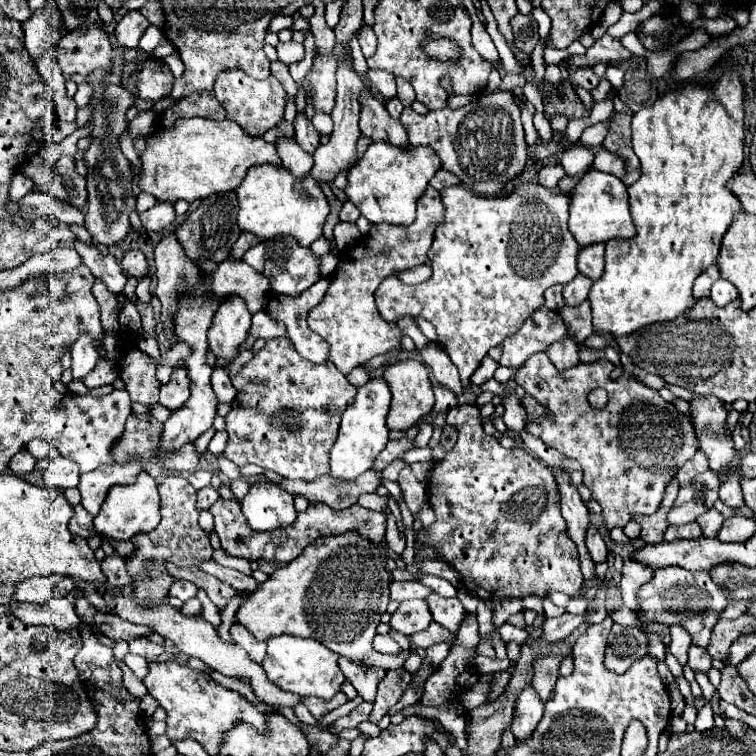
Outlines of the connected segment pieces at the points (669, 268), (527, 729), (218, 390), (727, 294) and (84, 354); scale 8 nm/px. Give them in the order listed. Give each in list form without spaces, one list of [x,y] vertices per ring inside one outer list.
[[[727,70],[729,78],[721,78],[711,86],[703,86],[703,84],[695,84],[689,82],[689,86],[675,86],[671,90],[665,90],[653,106],[639,110],[633,116],[633,150],[641,162],[641,176],[635,184],[631,184],[627,188],[629,194],[629,206],[631,206],[631,218],[633,224],[637,228],[637,236],[633,236],[631,240],[609,240],[607,242],[607,252],[605,252],[605,272],[603,276],[593,284],[591,292],[589,292],[589,302],[591,302],[591,310],[593,310],[593,326],[599,332],[609,332],[609,334],[631,334],[641,326],[653,324],[653,322],[663,322],[663,320],[675,320],[677,316],[681,316],[685,310],[689,310],[695,304],[695,298],[691,294],[691,286],[693,280],[711,264],[715,264],[717,256],[719,256],[719,246],[721,240],[727,232],[727,228],[731,226],[733,218],[737,216],[737,212],[743,212],[743,206],[739,202],[739,198],[727,188],[727,182],[739,174],[739,170],[743,168],[743,140],[745,140],[745,86],[741,82],[741,78],[737,76],[735,70]]]
[[[525,688],[517,698],[515,718],[511,724],[511,732],[515,740],[523,742],[525,738],[533,736],[533,730],[539,726],[543,716],[543,704],[533,688]]]
[[[215,368],[213,374],[211,374],[211,384],[213,384],[213,390],[215,390],[215,396],[219,402],[233,402],[235,398],[235,390],[233,390],[233,384],[231,384],[231,378],[227,374],[225,368]]]
[[[717,280],[715,284],[713,284],[713,288],[711,288],[711,300],[717,304],[717,306],[725,306],[725,304],[729,304],[729,302],[733,302],[733,300],[737,300],[737,288],[731,284],[731,282],[727,282],[727,280]]]
[[[81,336],[73,346],[71,346],[71,356],[73,356],[73,364],[71,364],[71,370],[73,370],[73,378],[75,380],[83,380],[97,364],[97,352],[91,344],[91,338],[89,336]]]

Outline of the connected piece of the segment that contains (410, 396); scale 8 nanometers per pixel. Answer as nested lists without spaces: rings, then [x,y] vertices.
[[[409,358],[409,360],[395,362],[395,364],[387,366],[383,372],[383,378],[389,384],[389,390],[393,394],[391,408],[387,414],[387,426],[389,426],[389,430],[409,430],[413,424],[417,424],[417,420],[423,414],[427,414],[431,410],[431,406],[435,402],[433,386],[429,380],[429,370],[423,362]]]

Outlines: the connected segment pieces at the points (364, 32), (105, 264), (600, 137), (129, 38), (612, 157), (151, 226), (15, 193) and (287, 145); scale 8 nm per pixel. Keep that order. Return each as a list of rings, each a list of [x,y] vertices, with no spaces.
[[[363,26],[359,30],[359,44],[361,44],[361,50],[363,50],[363,56],[369,58],[373,52],[375,52],[375,46],[377,46],[377,36],[373,32],[373,26]]]
[[[75,242],[75,250],[81,254],[83,264],[89,266],[89,270],[93,272],[95,278],[99,278],[109,292],[113,294],[121,294],[127,276],[123,274],[121,266],[117,264],[117,260],[111,254],[101,254],[95,246],[87,246],[83,242]]]
[[[599,122],[599,124],[593,124],[593,126],[585,128],[583,134],[581,134],[581,138],[579,138],[579,142],[583,146],[587,146],[587,148],[597,148],[605,140],[605,134],[607,134],[607,126]]]
[[[129,10],[115,26],[115,36],[121,46],[127,48],[137,48],[139,38],[143,36],[145,28],[149,26],[149,20],[141,14],[141,10]]]
[[[599,148],[599,152],[597,152],[597,156],[595,156],[593,168],[611,172],[611,174],[615,174],[617,178],[621,178],[621,176],[625,174],[625,162],[623,162],[623,158],[619,158],[617,154],[611,154],[611,152],[607,152],[607,150],[601,150],[601,148]]]
[[[157,202],[153,208],[139,214],[139,218],[147,230],[159,232],[169,228],[175,222],[175,210],[173,210],[173,204],[169,202]]]
[[[17,172],[17,174],[13,176],[13,182],[11,182],[11,192],[9,192],[9,198],[11,198],[13,202],[19,202],[19,200],[21,200],[25,194],[29,194],[33,188],[35,188],[33,180],[31,180],[29,176],[25,176],[25,174]]]
[[[295,138],[291,140],[277,140],[277,152],[283,160],[283,164],[287,166],[287,170],[295,176],[295,178],[305,178],[305,174],[309,174],[311,166],[313,166],[313,156],[303,152],[301,146],[295,142]]]

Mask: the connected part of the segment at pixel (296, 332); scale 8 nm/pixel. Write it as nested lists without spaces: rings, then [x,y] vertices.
[[[321,278],[309,290],[301,292],[295,298],[271,294],[269,304],[265,308],[271,318],[287,326],[287,338],[293,342],[297,352],[311,362],[325,362],[329,358],[329,344],[319,334],[313,334],[307,324],[309,310],[321,302],[327,286],[329,280]]]

